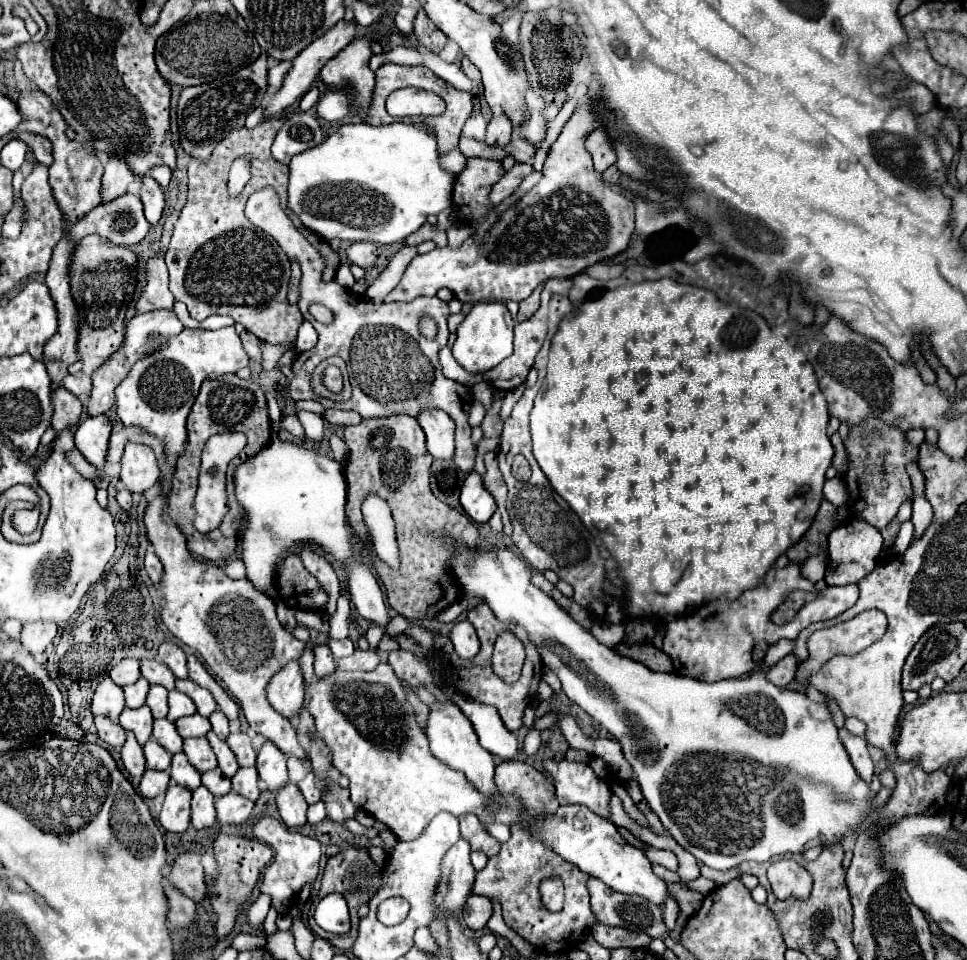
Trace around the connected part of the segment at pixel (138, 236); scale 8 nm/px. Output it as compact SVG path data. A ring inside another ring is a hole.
M126 193L126 195L122 195L122 197L118 197L116 201L110 201L110 203L100 203L96 209L92 209L90 213L86 213L80 221L76 221L72 225L68 225L64 221L64 237L66 239L78 241L80 237L96 233L96 235L108 239L108 243L124 245L124 247L140 243L148 235L148 229L150 227L148 227L148 221L144 217L144 211L142 211L142 201L132 193Z

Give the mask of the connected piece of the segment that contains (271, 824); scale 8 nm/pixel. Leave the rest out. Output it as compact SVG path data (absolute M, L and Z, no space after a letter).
M262 817L252 827L252 835L258 841L268 843L274 851L272 863L264 871L260 893L266 893L272 897L272 907L278 911L278 915L286 915L294 903L294 897L300 893L300 889L304 885L310 885L316 881L318 871L320 871L318 863L320 863L320 855L322 855L322 845L320 845L320 841L316 841L312 837L306 837L298 831L290 831L282 821L278 821L274 817Z

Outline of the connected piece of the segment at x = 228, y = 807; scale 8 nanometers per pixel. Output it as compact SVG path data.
M230 791L224 797L216 799L216 819L218 823L230 823L230 825L240 825L250 817L254 803L248 801L246 797L240 797L238 793Z

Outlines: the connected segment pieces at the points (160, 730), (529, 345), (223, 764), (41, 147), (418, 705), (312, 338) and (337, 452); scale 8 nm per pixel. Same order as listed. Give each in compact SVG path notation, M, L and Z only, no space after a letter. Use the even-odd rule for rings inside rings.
M154 719L152 739L158 741L170 753L180 753L182 751L182 737L178 735L174 723L168 721L168 719Z
M554 277L552 281L546 281L546 283L544 283L542 303L540 303L538 313L532 315L532 317L526 319L526 321L516 323L516 327L514 327L514 353L512 353L510 357L506 357L506 359L504 359L500 365L496 365L494 369L490 369L488 373L484 373L486 381L488 381L492 387L496 387L496 389L500 389L500 391L508 391L508 389L514 389L514 387L518 387L520 383L524 383L524 381L512 381L512 379L526 379L528 371L530 371L532 365L534 365L534 357L536 357L536 353L540 351L540 347L542 347L542 343L544 343L544 339L546 339L546 333L548 333L548 317L546 317L546 311L548 311L550 295L552 295L552 293L568 293L568 291L560 291L560 289L572 289L572 285L574 285L572 279L562 279L562 277Z
M210 731L206 737L208 737L208 741L210 741L210 745L212 745L212 749L214 749L216 757L218 757L218 767L222 769L222 773L224 773L226 777L232 777L232 775L238 771L236 755L232 753L232 749L228 747L226 741L222 741L222 739L216 737L214 731Z
M18 133L16 139L26 141L26 143L32 147L32 151L36 153L36 159L38 159L40 163L52 165L52 143L50 143L46 137L36 135L36 133Z
M406 689L406 695L408 695L408 701L412 703L412 707L414 707L414 711L416 711L416 717L418 717L418 721L420 721L420 725L424 727L426 725L426 719L428 719L428 705L424 705L418 697L416 697L416 693L414 691L410 691L410 689Z
M304 321L304 323L300 325L300 329L298 329L296 351L298 351L298 353L308 351L308 349L312 349L312 347L316 345L316 341L318 341L318 333L316 333L316 329L312 327L310 321Z
M332 435L329 439L329 444L333 451L334 459L339 463L345 463L344 460L348 457L348 448L344 441L339 437L336 437L336 435Z

